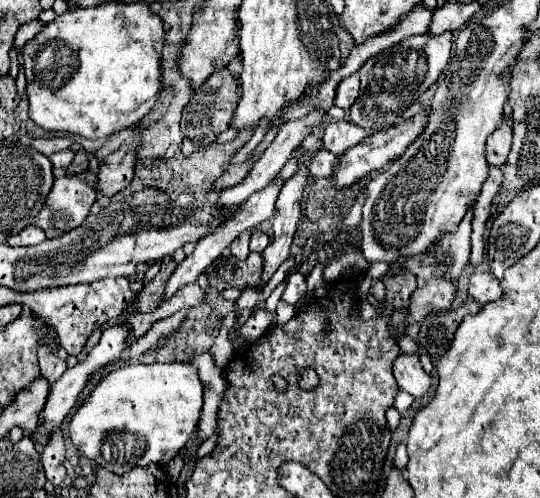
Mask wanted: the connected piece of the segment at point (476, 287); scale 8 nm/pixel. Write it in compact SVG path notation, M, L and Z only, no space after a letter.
M476 272L470 276L470 296L480 302L482 306L488 302L494 302L502 296L502 288L500 282L496 280L496 276L492 276L492 272Z

